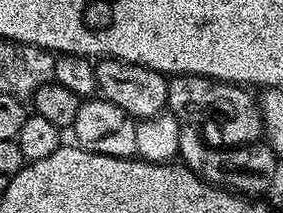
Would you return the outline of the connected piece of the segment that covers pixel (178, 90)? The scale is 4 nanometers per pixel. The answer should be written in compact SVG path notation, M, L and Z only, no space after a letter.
M197 74L169 77L168 110L181 123L201 126L203 138L216 149L253 145L263 137L264 121L257 95L251 89L238 86L234 82L219 82L217 78Z

